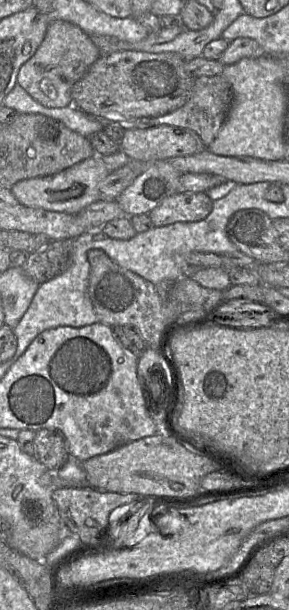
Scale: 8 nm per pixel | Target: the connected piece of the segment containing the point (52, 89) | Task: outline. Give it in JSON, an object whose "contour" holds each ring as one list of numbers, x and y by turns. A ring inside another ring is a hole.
{"contour":[[51,19,45,37,34,55,20,68,17,83,37,102,49,108,73,105,71,89,100,56,90,36,76,25]]}

